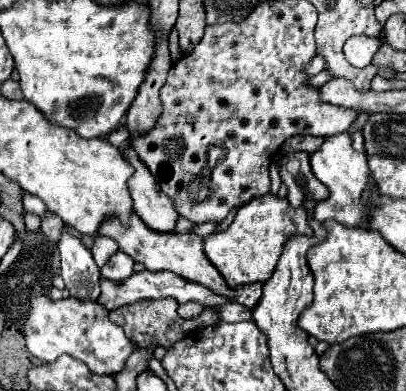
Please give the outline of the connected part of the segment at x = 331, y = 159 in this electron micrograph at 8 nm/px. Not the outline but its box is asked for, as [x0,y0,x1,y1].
[309,132,371,226]

